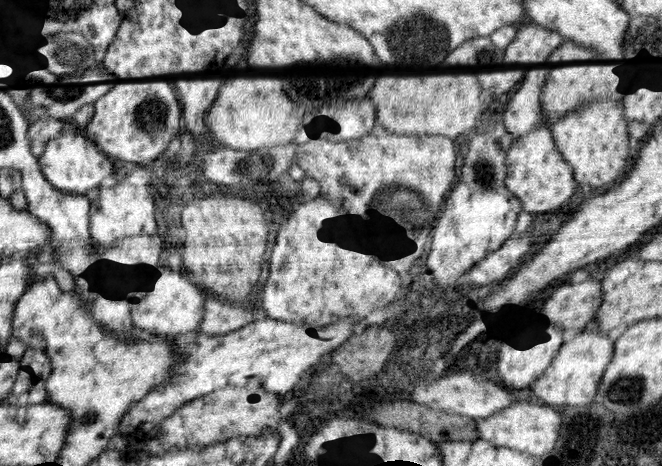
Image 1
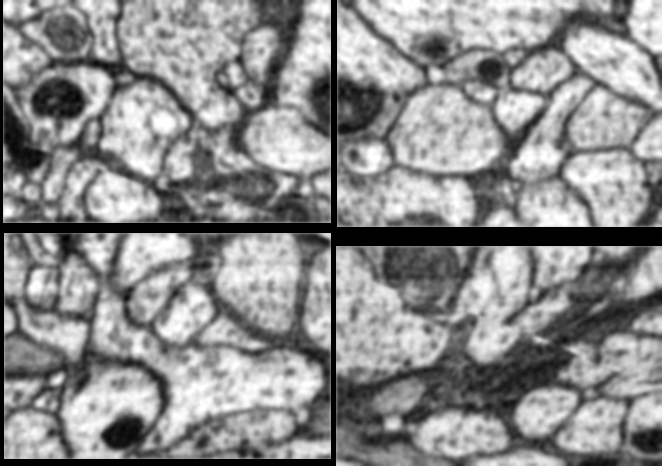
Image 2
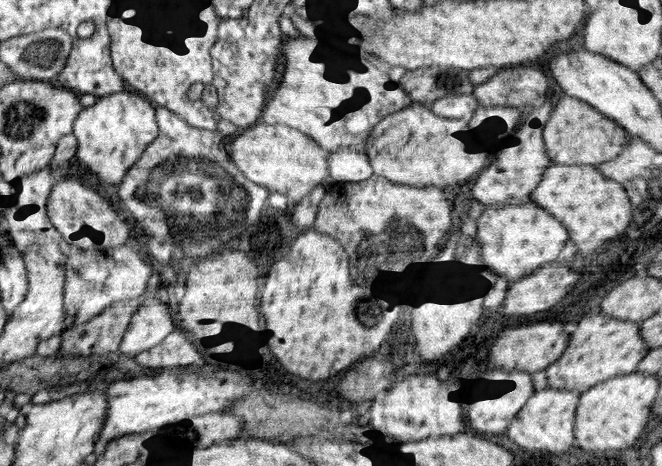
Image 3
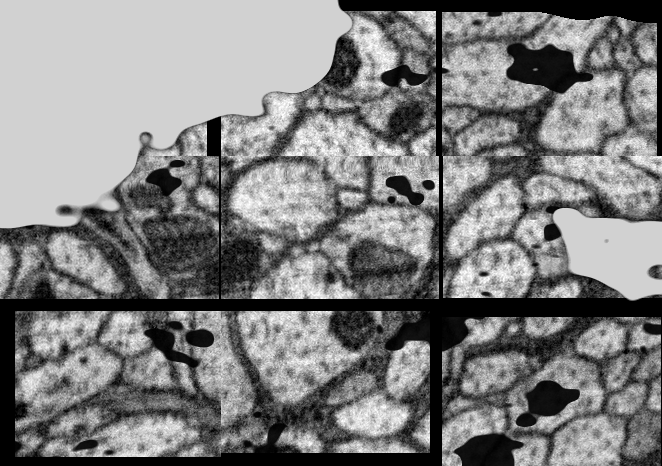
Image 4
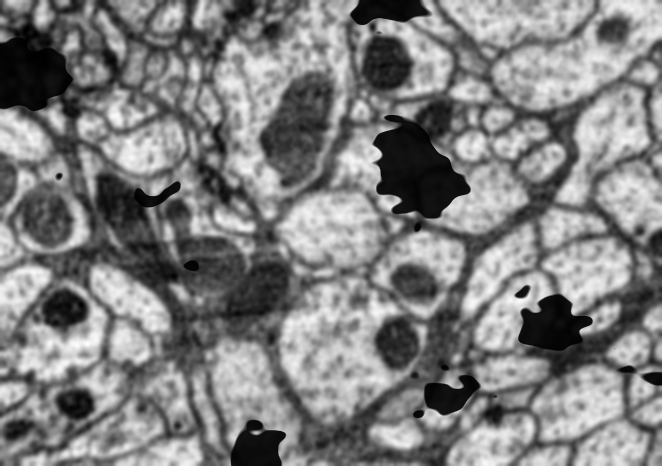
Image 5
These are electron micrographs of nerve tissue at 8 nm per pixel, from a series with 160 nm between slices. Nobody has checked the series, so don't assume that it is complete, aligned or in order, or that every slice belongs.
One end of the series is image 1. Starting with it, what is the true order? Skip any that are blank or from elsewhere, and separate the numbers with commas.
1, 2, 3, 4, 5

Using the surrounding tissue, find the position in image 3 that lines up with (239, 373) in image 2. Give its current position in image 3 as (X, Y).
(199, 384)

